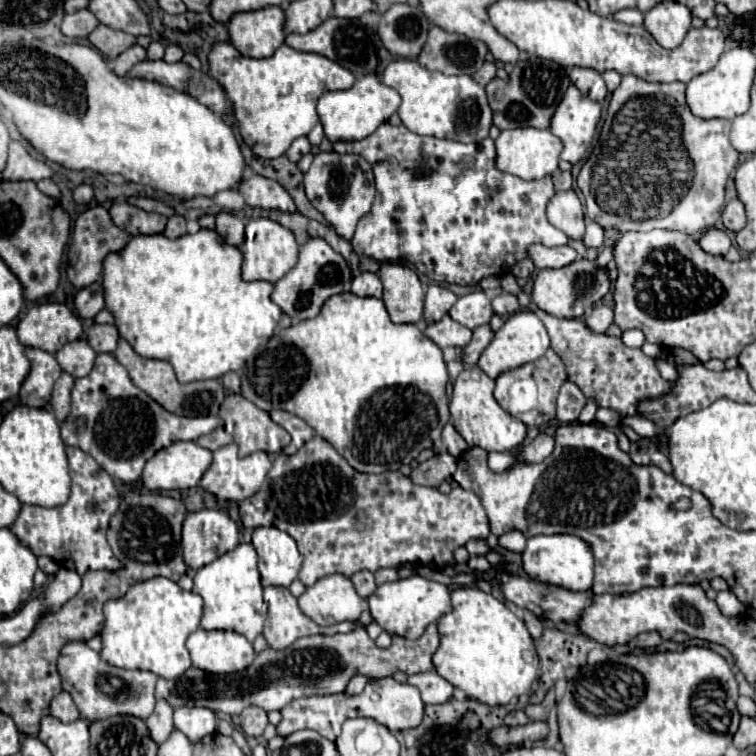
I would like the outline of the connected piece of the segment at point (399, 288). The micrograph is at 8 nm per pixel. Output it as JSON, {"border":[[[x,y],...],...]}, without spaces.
{"border":[[[383,264],[377,272],[383,282],[383,302],[395,324],[421,322],[423,318],[423,298],[419,276],[401,264]]]}

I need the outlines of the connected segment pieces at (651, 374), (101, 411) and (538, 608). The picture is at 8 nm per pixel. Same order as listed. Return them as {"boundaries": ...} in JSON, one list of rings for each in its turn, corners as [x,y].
{"boundaries":[[[[508,273],[501,278],[503,290],[515,294],[522,308],[533,311],[545,324],[547,334],[551,338],[551,348],[555,354],[563,360],[567,368],[567,380],[577,384],[581,392],[595,400],[597,406],[611,408],[619,412],[621,418],[637,416],[639,414],[639,402],[647,398],[661,398],[673,390],[673,384],[669,380],[663,380],[655,358],[649,358],[641,352],[641,348],[629,348],[621,342],[621,338],[609,336],[609,334],[597,334],[587,328],[583,320],[561,320],[539,309],[517,284],[516,278]]],[[[97,354],[89,376],[77,378],[71,390],[71,414],[61,424],[61,438],[67,446],[75,446],[93,456],[101,468],[123,482],[137,482],[143,466],[161,448],[177,440],[197,440],[219,426],[219,416],[177,416],[139,390],[127,370],[113,354]]],[[[501,574],[501,588],[503,588],[505,598],[511,604],[515,604],[517,608],[529,608],[531,612],[535,612],[541,618],[549,618],[553,622],[569,622],[569,624],[575,624],[583,616],[585,608],[591,606],[593,596],[595,596],[591,590],[573,592],[573,590],[555,586],[555,584],[543,584],[537,580],[527,580],[527,578],[509,576],[509,574]]]]}

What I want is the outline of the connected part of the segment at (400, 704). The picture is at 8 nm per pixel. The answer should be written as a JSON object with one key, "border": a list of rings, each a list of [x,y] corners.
{"border":[[[381,678],[381,680],[369,680],[365,690],[357,696],[347,696],[347,694],[329,694],[329,696],[309,696],[301,700],[289,702],[283,710],[283,720],[277,724],[277,734],[279,736],[289,736],[297,730],[315,730],[321,736],[335,740],[341,732],[341,724],[347,718],[373,718],[379,724],[387,726],[391,732],[399,730],[409,730],[421,724],[423,720],[423,702],[417,692],[417,688],[409,684],[399,684],[395,678]]]}

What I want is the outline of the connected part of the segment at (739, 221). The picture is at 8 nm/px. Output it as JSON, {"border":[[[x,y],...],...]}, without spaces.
{"border":[[[733,198],[727,202],[723,210],[723,224],[727,230],[739,232],[745,226],[745,206],[739,198]]]}

